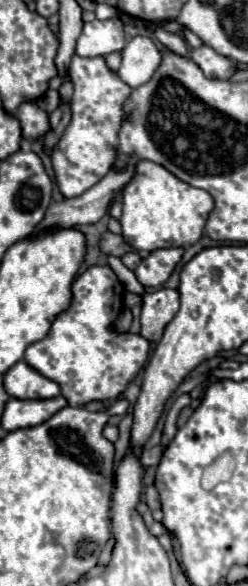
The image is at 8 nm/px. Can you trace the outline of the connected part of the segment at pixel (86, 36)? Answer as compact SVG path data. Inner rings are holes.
M119 17L107 21L91 21L83 25L81 37L77 39L75 53L81 57L105 57L125 47L123 23Z

